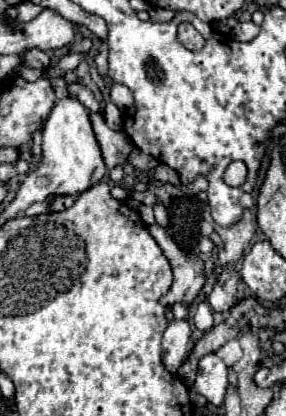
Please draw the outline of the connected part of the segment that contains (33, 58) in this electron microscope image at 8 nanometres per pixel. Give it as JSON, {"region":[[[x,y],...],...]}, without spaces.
{"region":[[[32,48],[27,52],[23,65],[26,67],[43,69],[43,67],[49,67],[50,62],[51,59],[45,52],[37,48]]]}

